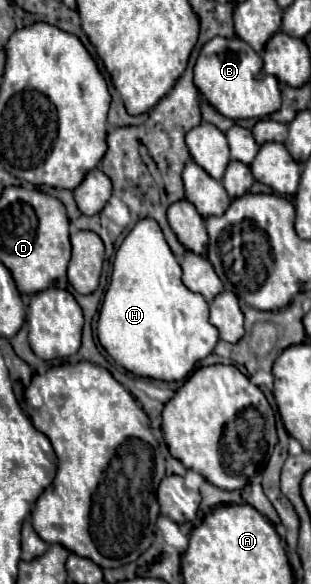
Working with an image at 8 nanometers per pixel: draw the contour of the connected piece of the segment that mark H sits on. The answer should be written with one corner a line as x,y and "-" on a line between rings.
150,219
144,221
146,225
136,223
136,227
126,235
120,249
116,251
112,281
100,309
98,339
108,355
126,371
138,377
150,377
170,383
186,379
196,369
196,363
214,351
218,333
216,327
208,321
208,303
204,301
204,297
200,297
198,293
188,293
188,289
184,289
184,285
180,283
180,265
174,253
168,249
160,227
156,227

